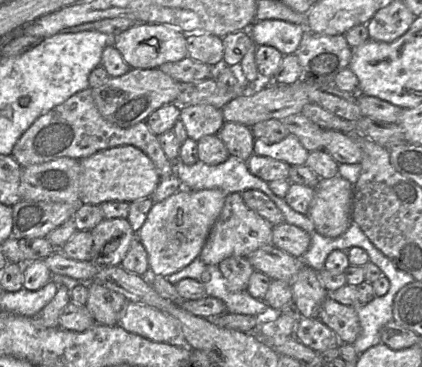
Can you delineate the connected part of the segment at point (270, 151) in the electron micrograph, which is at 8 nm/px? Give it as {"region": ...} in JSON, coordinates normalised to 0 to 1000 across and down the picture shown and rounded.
{"region":[[[690,362],[661,387],[637,387],[635,381],[607,376],[600,392],[600,411],[607,422],[666,436],[687,452],[723,450],[732,422],[732,414],[706,376]]]}

